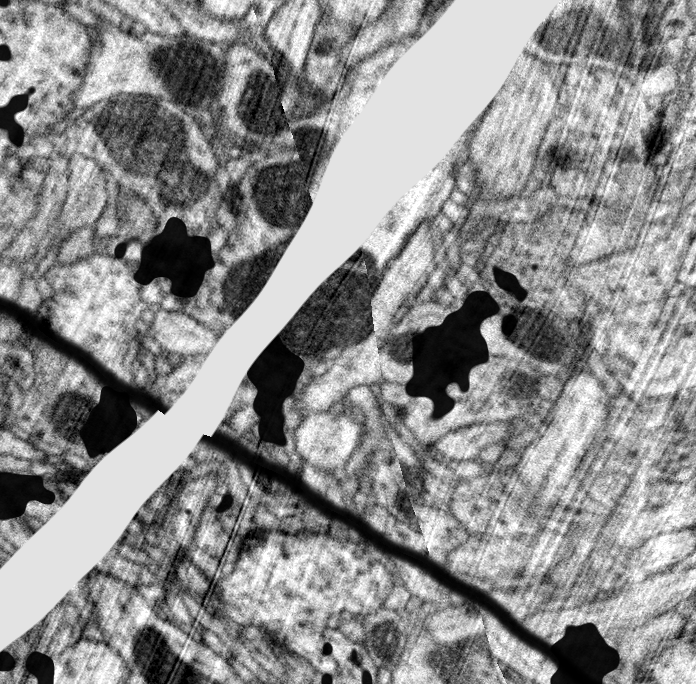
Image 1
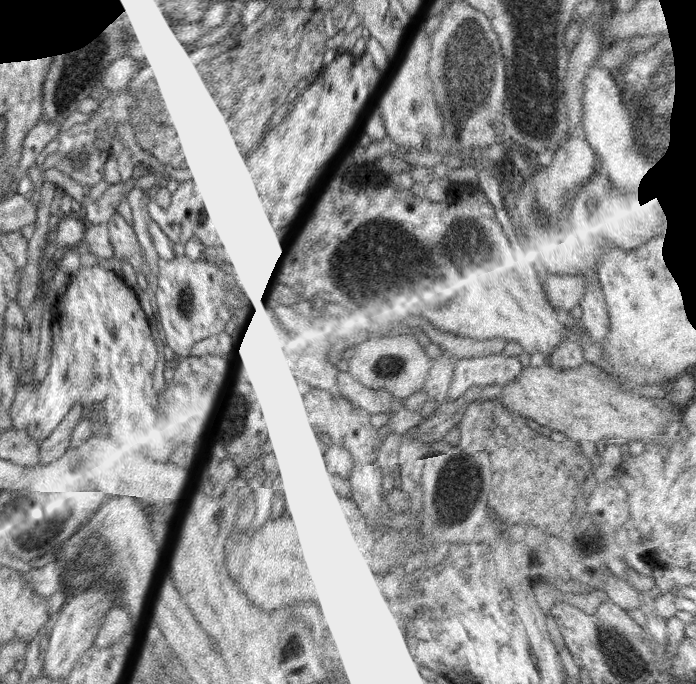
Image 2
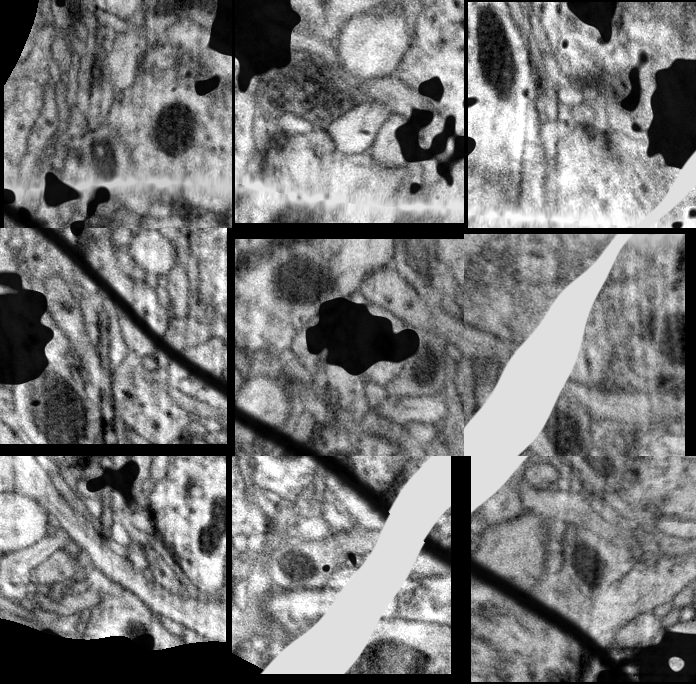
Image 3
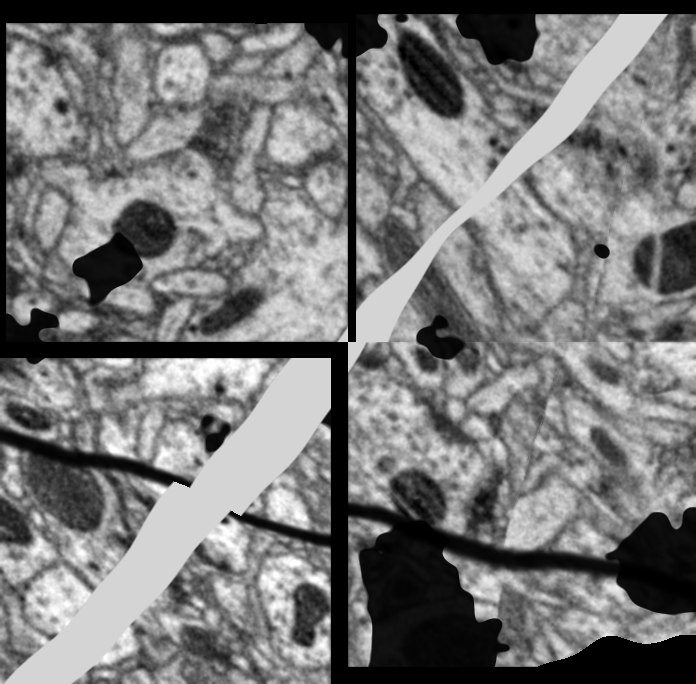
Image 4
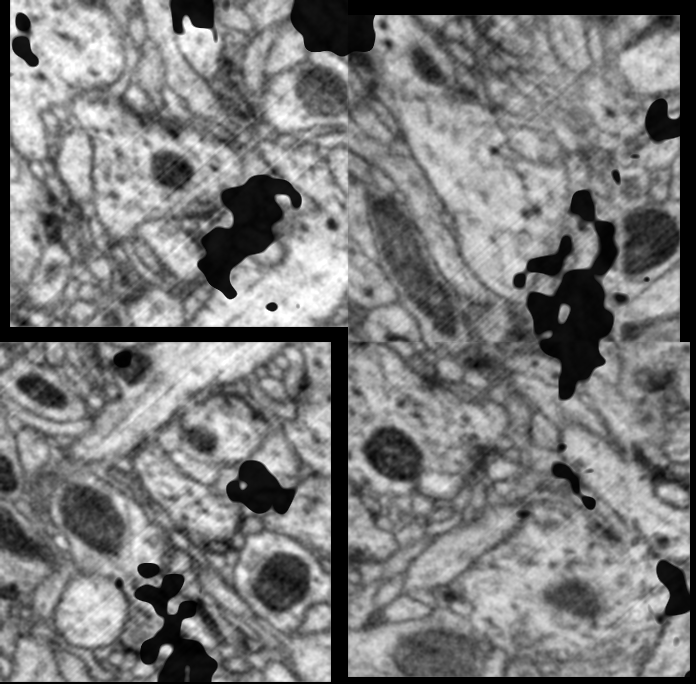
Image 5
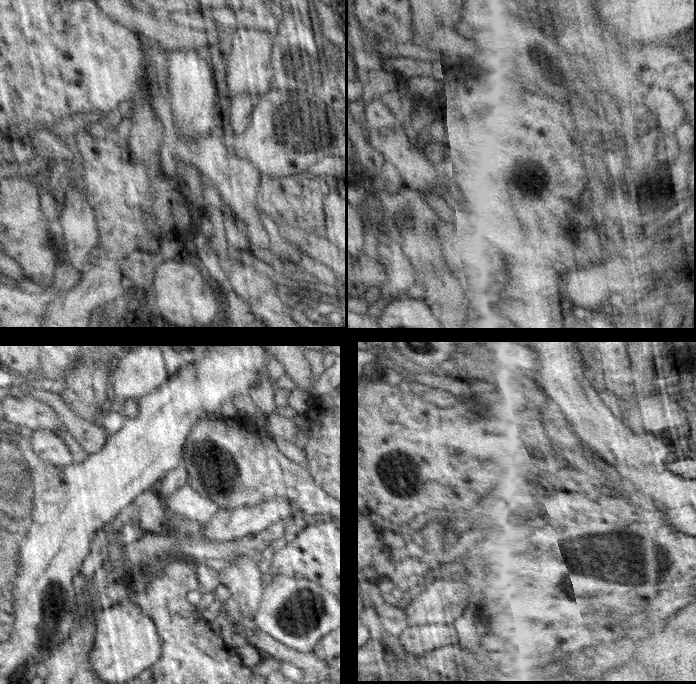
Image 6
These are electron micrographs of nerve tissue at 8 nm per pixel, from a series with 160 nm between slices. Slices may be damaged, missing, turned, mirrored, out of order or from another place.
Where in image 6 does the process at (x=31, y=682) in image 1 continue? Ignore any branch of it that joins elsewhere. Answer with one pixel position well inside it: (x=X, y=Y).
(x=126, y=643)

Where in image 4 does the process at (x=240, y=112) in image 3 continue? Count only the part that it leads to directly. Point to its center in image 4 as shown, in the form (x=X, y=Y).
(x=160, y=217)

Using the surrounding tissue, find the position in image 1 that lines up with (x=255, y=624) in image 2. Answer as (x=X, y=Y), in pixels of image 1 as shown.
(x=585, y=517)

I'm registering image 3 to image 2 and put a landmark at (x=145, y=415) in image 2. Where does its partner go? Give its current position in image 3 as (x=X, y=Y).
(x=257, y=506)

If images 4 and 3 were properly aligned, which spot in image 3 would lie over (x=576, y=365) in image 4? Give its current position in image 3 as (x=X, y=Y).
(x=582, y=456)

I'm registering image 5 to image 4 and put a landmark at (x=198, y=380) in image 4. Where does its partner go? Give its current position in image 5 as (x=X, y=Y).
(x=237, y=352)

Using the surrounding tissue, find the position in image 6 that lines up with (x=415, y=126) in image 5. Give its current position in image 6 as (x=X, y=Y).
(x=432, y=128)

